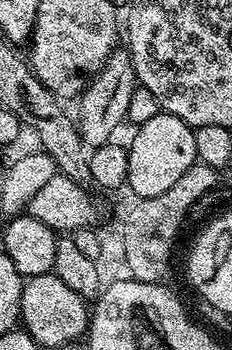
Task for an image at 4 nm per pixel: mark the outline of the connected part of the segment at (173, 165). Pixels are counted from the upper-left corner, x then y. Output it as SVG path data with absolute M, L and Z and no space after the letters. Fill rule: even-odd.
M161 113L150 117L150 121L139 124L135 128L136 136L132 143L127 144L130 157L130 173L126 184L127 190L136 194L137 200L158 197L158 193L166 193L186 169L190 169L198 162L196 146L194 145L195 130L178 117Z

